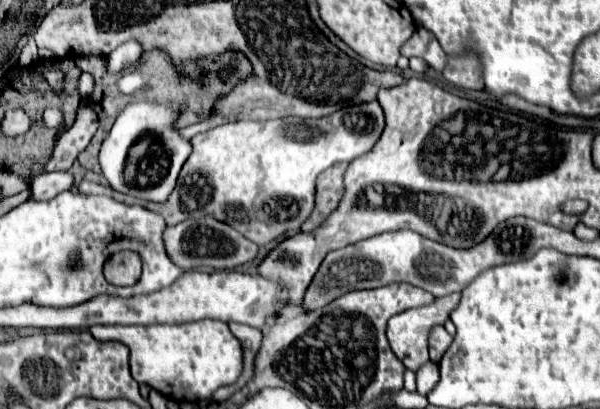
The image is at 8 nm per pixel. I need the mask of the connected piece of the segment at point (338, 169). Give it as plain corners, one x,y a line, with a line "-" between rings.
339,162
333,168
327,168
325,172
321,172
321,176
317,178
317,204
313,208
313,216
309,216
305,220
305,224
301,226
303,232
315,230
337,208
337,204
343,196
345,168
347,168
347,164

